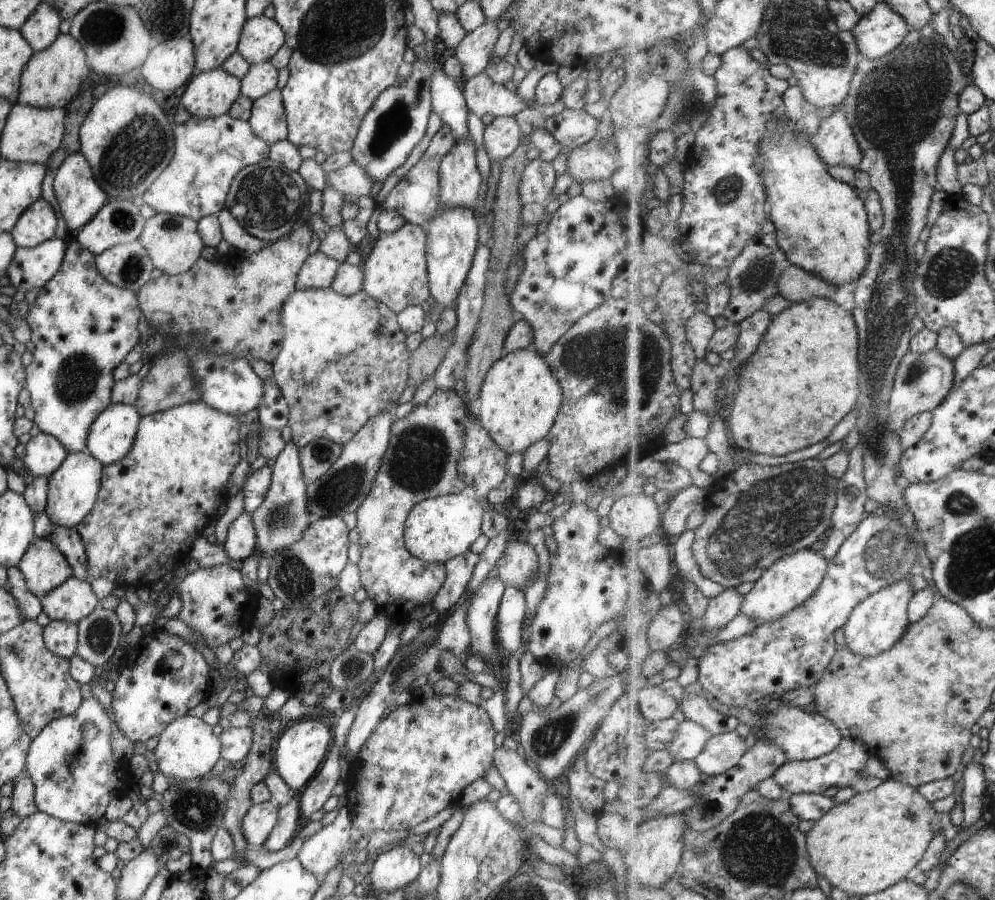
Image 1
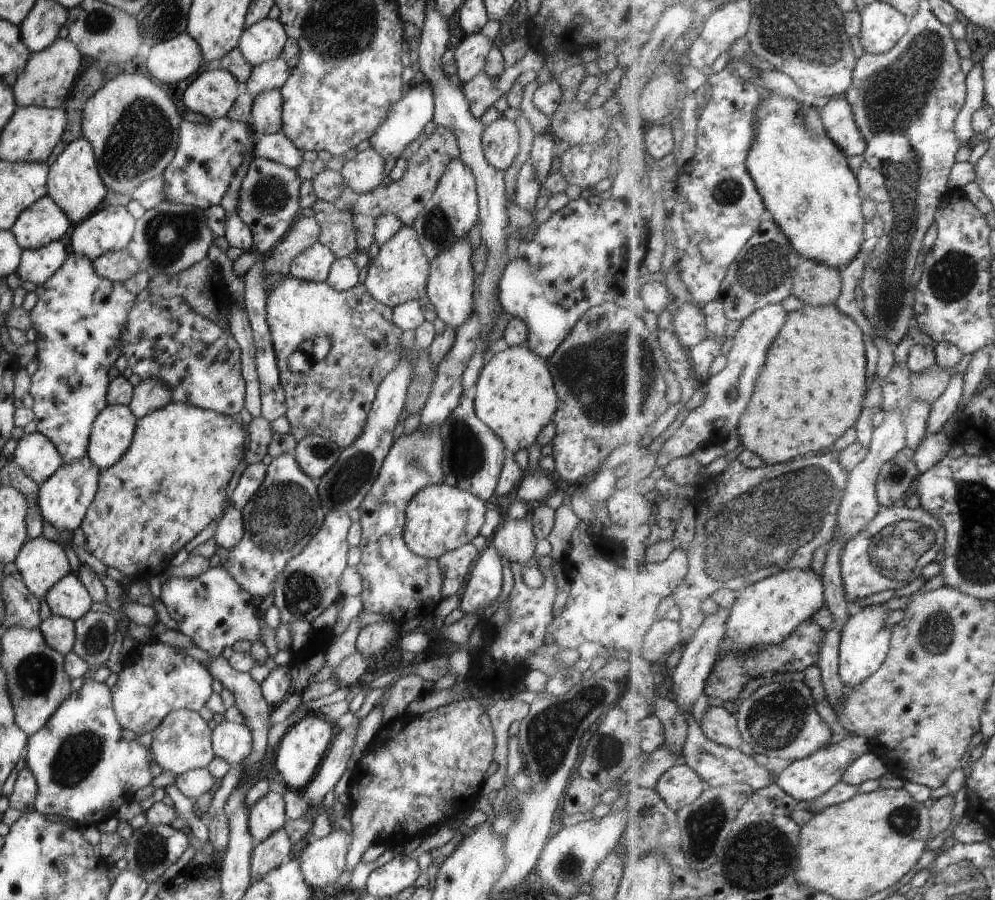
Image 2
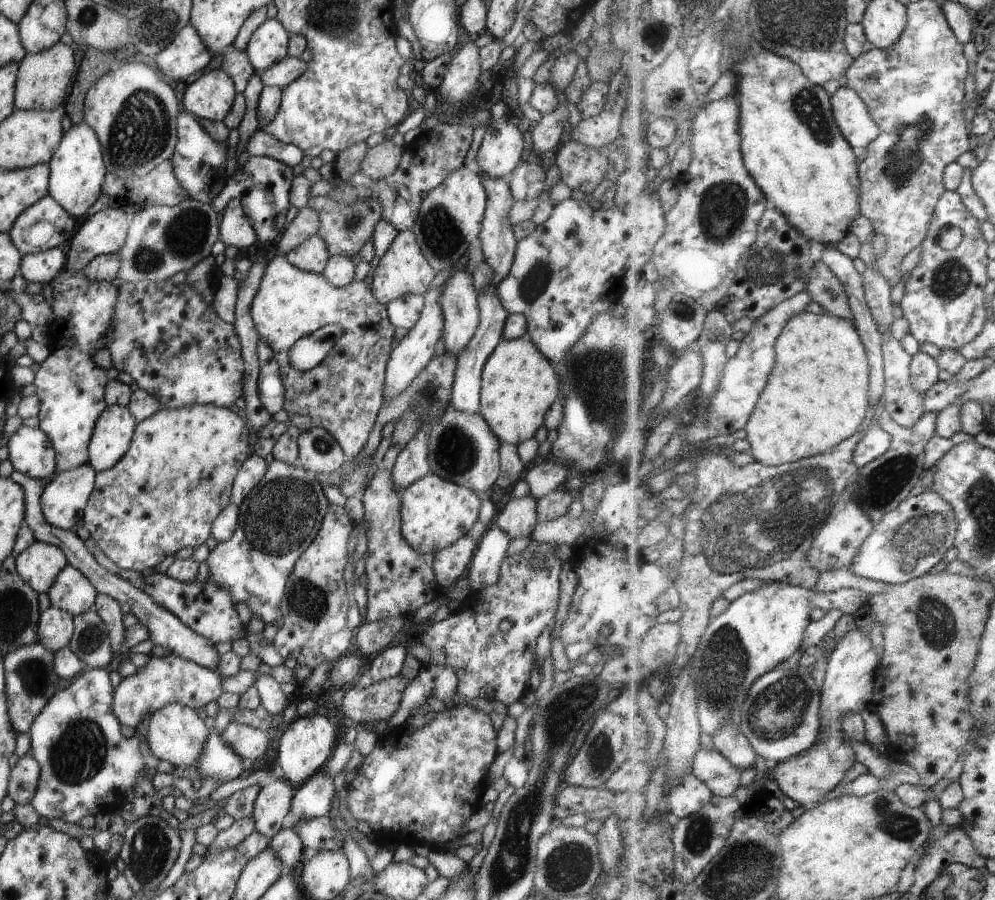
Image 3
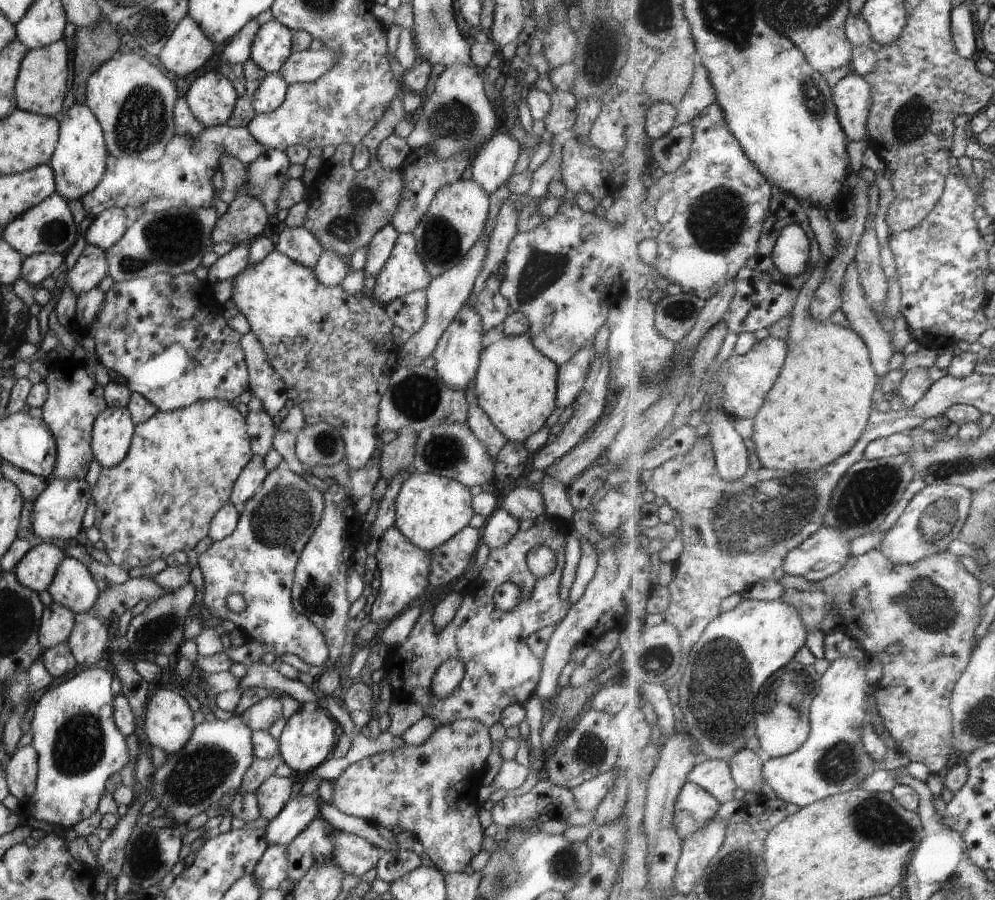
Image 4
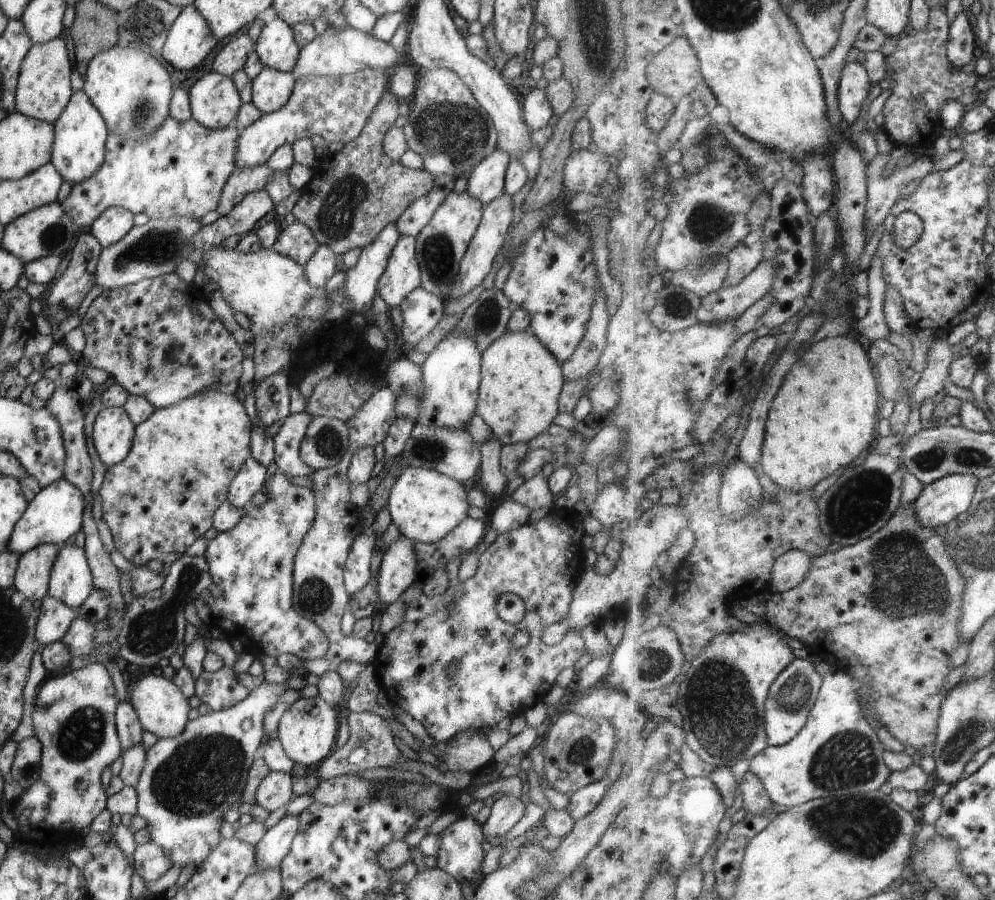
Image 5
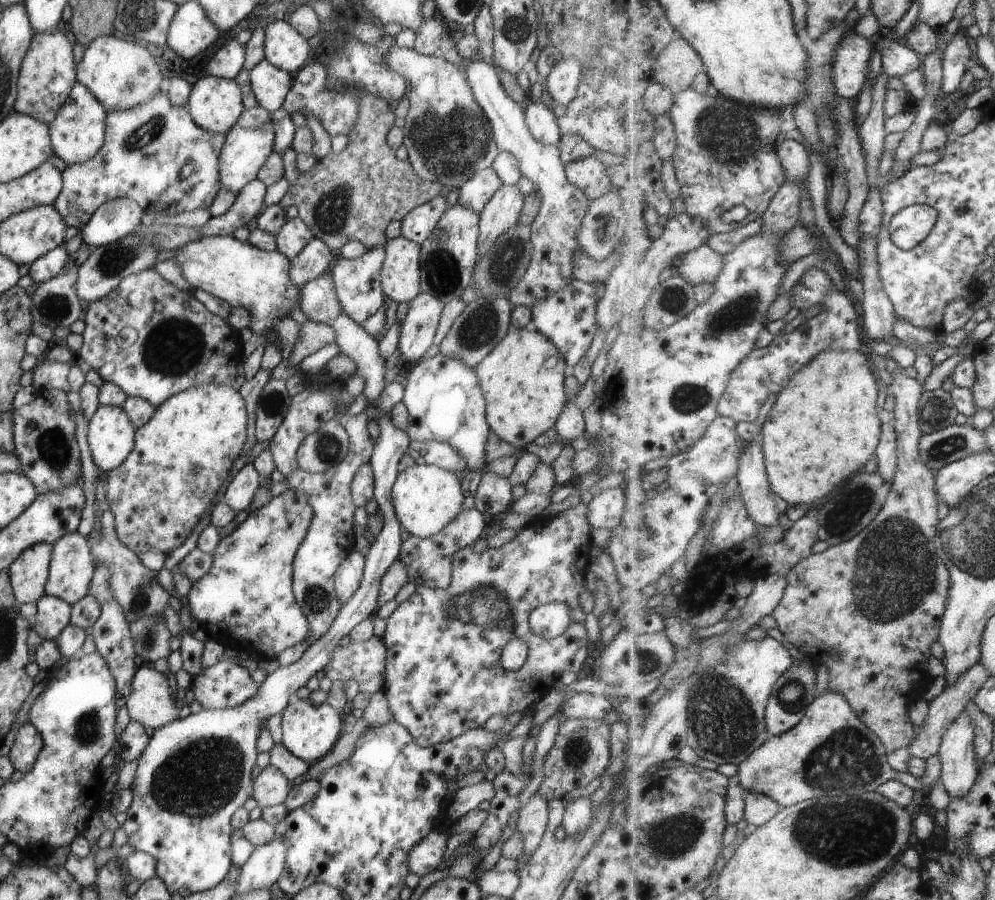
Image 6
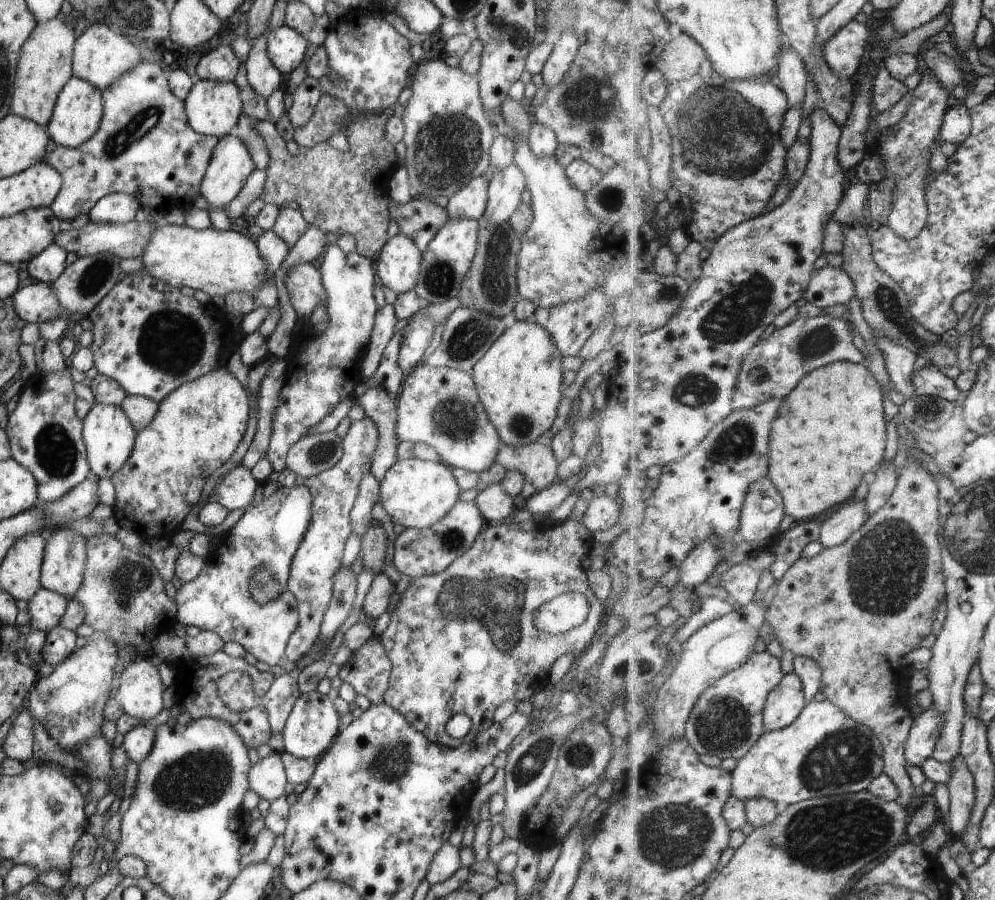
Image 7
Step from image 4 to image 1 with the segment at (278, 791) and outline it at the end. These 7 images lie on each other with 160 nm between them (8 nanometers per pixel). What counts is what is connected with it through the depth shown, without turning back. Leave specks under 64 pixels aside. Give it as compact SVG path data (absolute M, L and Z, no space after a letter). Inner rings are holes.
M270 801L253 803L241 820L241 832L251 850L258 850L275 826L277 807Z

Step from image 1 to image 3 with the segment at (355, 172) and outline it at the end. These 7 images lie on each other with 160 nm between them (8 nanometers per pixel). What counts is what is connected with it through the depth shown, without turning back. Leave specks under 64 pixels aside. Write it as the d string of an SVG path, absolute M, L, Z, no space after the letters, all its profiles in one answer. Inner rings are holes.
M381 140L365 152L360 164L360 173L374 180L392 174L399 165L403 149L403 146L397 146L391 140Z

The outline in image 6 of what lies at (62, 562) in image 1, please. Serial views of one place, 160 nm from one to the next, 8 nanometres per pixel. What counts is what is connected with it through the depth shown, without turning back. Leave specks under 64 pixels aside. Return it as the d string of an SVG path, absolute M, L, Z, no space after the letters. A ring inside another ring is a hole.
M37 543L27 547L7 568L14 604L37 602L44 594L44 584L48 577L52 544Z

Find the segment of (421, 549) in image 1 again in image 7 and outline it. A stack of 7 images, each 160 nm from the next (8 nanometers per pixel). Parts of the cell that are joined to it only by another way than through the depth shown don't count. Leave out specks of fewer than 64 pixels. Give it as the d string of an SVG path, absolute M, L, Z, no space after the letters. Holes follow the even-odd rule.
M415 457L395 461L380 482L380 498L385 512L405 529L427 529L447 514L458 501L460 488L443 462L434 463Z

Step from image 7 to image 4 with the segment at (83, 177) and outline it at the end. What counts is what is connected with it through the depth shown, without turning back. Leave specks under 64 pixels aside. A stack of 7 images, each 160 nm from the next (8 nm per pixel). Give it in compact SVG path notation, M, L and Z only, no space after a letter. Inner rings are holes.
M226 125L204 127L197 138L179 136L175 133L165 144L163 154L152 162L115 158L107 154L105 171L99 184L83 194L79 201L83 211L90 218L95 218L97 214L110 207L133 208L139 215L143 212L158 212L179 206L189 206L193 210L214 208L215 191L210 182L215 172L220 170L221 154L227 154L239 163L249 165L261 152L264 152L263 146L251 138L245 127Z

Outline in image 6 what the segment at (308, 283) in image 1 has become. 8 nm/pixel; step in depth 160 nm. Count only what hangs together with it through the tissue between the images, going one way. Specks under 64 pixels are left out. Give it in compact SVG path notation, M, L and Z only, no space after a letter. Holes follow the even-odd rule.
M297 216L287 218L275 237L275 250L291 260L303 250L312 237L307 225Z

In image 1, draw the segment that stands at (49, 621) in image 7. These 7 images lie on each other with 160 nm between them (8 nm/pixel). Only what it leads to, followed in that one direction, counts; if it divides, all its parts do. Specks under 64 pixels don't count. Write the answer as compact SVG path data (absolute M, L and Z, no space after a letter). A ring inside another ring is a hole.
M50 620L42 628L42 640L49 652L60 658L69 659L76 652L76 624Z

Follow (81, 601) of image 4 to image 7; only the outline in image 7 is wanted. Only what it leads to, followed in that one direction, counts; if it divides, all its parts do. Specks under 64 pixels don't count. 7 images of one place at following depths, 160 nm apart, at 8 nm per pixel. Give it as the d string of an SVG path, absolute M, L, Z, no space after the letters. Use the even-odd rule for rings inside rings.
M69 528L57 529L44 544L40 586L71 599L82 581L86 538Z

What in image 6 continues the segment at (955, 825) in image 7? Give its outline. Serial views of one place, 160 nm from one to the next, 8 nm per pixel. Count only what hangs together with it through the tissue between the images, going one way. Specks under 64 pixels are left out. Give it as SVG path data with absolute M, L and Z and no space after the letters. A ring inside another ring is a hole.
M967 711L943 735L938 752L942 762L941 780L953 799L966 797L977 782L979 758L975 737L974 724Z

